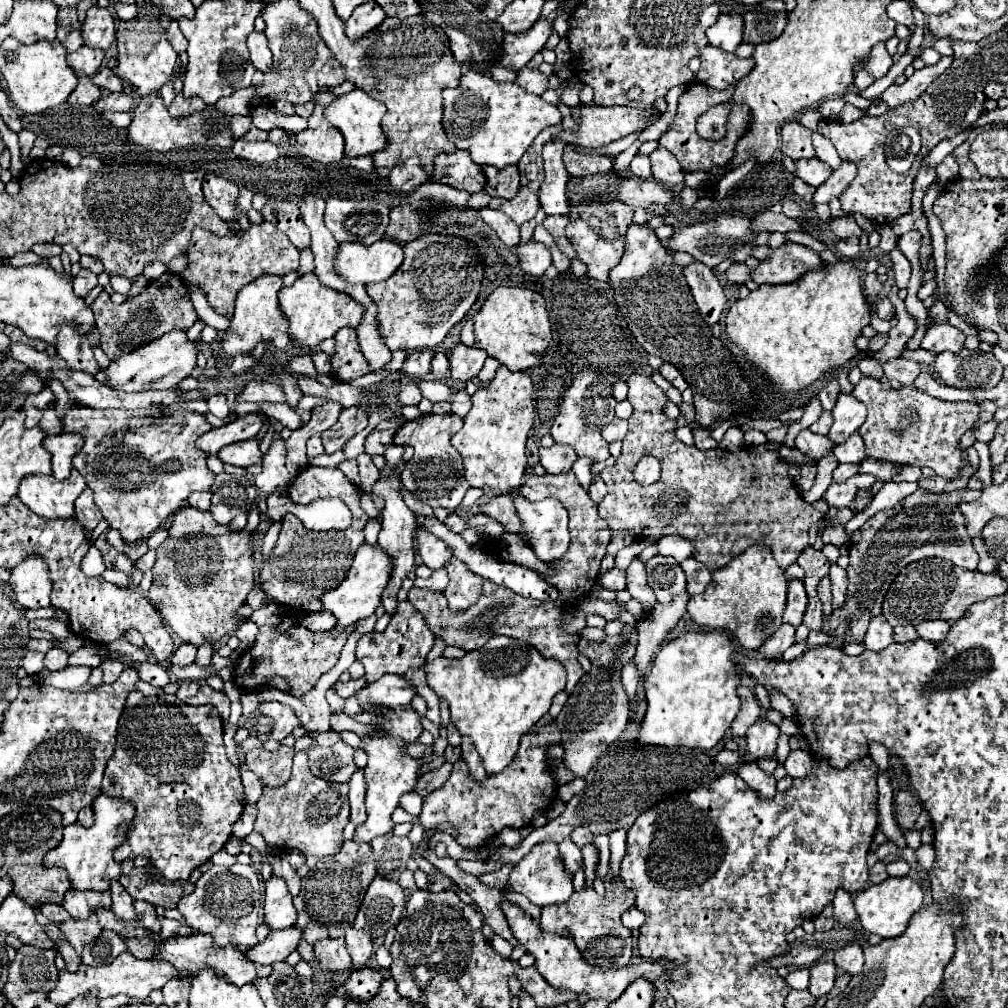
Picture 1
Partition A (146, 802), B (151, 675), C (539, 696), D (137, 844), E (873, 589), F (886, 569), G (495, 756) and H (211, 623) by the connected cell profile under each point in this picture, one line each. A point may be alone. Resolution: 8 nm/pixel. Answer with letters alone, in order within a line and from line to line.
A D
B
C G
E F
H

